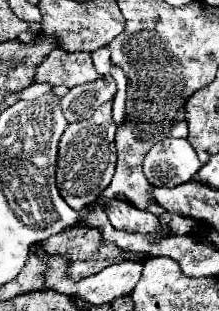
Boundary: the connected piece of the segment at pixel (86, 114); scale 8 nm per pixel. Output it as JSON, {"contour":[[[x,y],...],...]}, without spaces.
{"contour":[[[105,76],[97,82],[71,88],[69,94],[61,98],[61,108],[63,108],[63,114],[67,116],[67,122],[81,122],[91,118],[91,114],[101,104],[105,104],[107,100],[113,100],[115,94],[117,94],[117,88],[115,88],[113,76]]]}

